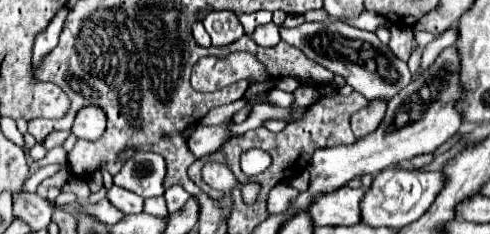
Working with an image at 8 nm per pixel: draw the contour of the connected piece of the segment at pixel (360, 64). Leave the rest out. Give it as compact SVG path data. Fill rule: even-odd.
M304 22L298 28L280 28L280 36L290 46L302 50L310 60L318 62L326 70L342 76L356 92L366 96L366 100L384 98L390 100L410 82L410 70L406 62L394 58L392 50L378 40L374 32L366 32L344 22L324 24L324 22Z

